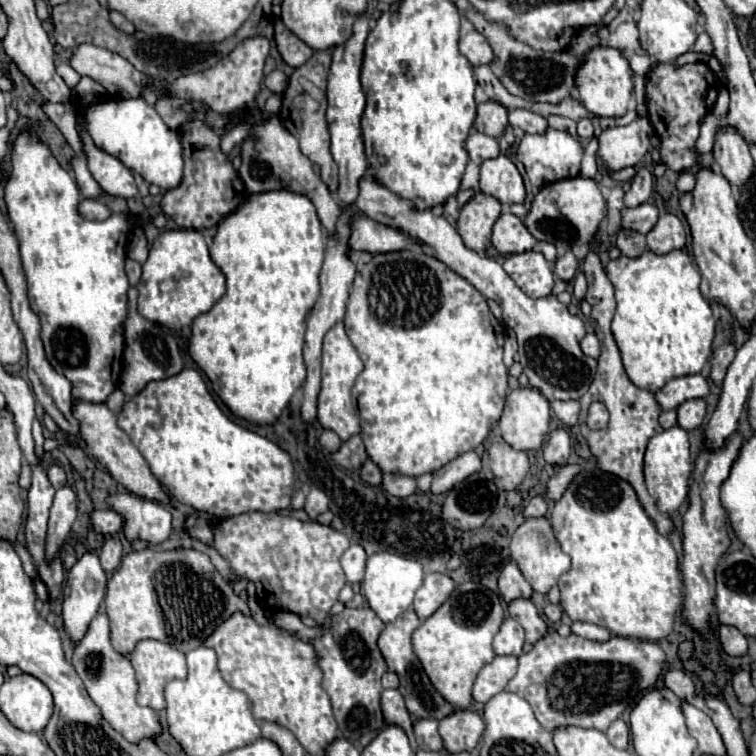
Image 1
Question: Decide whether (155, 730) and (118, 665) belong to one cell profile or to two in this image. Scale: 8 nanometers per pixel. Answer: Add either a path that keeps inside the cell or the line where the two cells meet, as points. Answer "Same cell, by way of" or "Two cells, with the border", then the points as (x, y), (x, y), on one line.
Same cell, by way of (123, 724), (111, 695)

